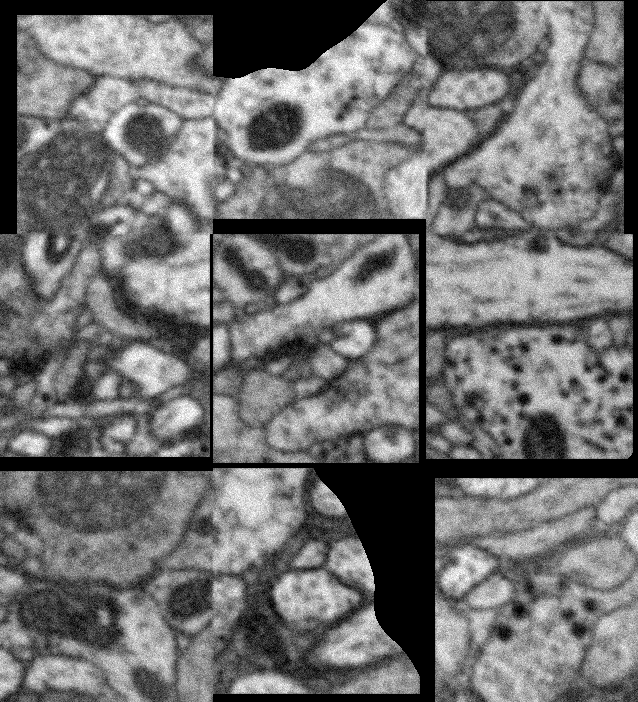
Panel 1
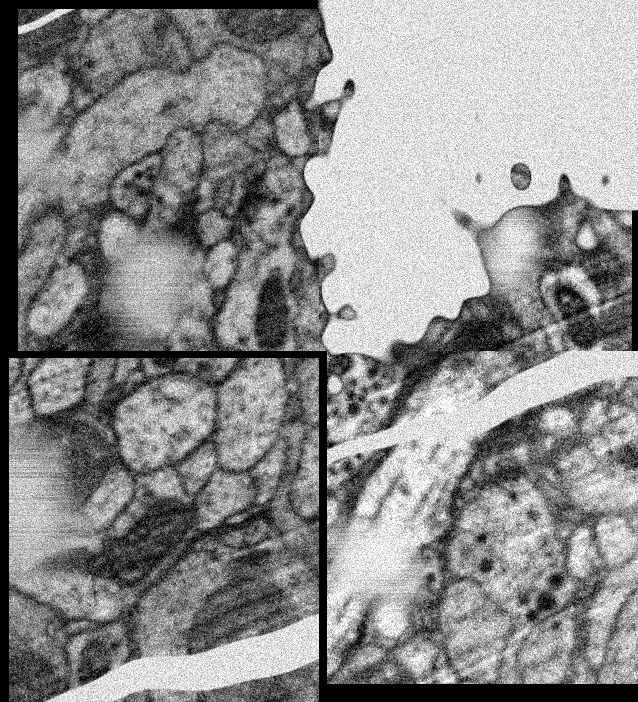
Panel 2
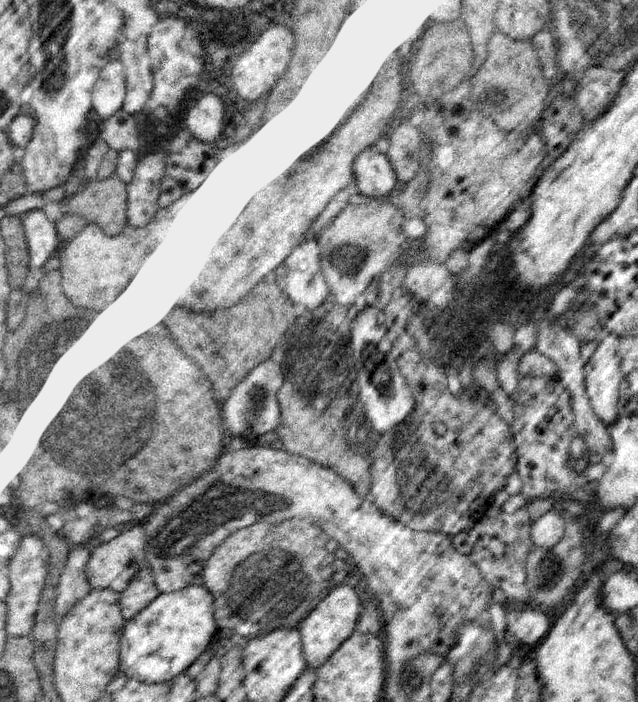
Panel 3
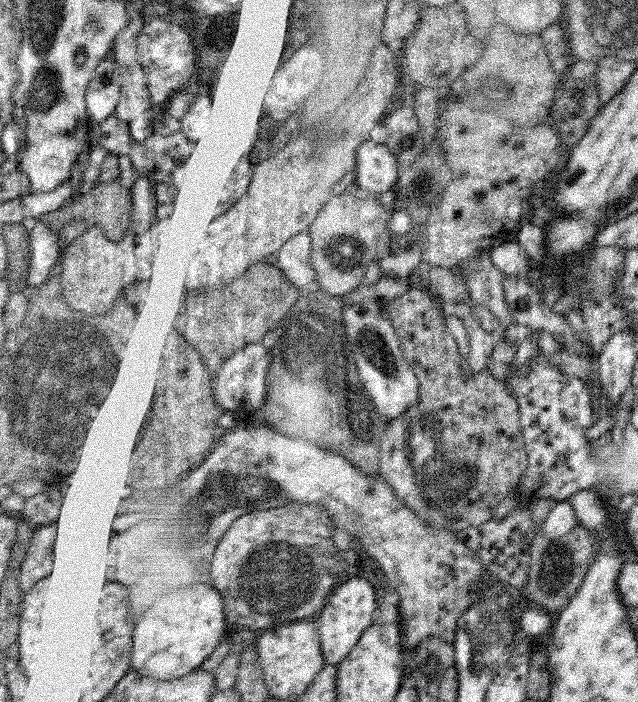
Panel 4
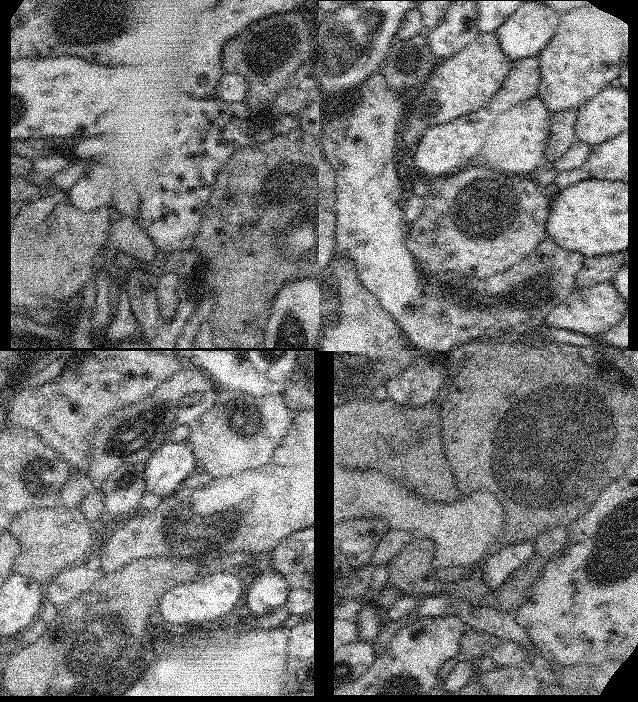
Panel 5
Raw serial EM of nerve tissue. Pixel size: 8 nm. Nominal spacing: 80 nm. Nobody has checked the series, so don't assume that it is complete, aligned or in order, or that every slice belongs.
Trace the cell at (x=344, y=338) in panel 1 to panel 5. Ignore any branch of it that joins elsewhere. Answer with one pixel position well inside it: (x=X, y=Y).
(x=351, y=660)

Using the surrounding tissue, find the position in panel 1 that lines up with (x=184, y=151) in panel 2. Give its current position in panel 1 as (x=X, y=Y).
(x=288, y=430)

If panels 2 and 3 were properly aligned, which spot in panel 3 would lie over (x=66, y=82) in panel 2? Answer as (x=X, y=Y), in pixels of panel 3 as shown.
(x=290, y=296)

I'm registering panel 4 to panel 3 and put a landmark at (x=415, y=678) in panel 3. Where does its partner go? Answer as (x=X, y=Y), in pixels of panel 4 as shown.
(x=430, y=672)

